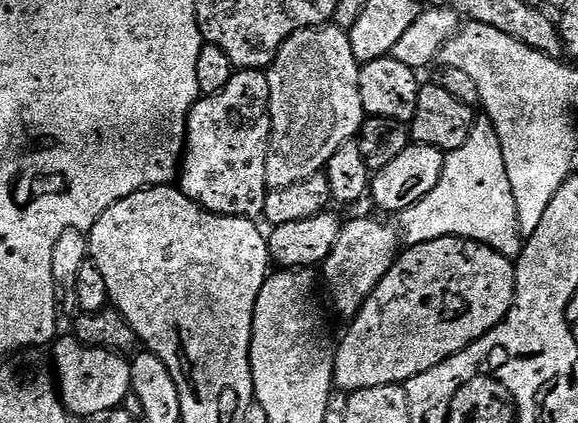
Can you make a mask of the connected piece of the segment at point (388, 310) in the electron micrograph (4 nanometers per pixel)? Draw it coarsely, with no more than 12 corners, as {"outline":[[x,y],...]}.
{"outline":[[410,246],[349,323],[334,385],[405,384],[502,323],[516,266]]}

